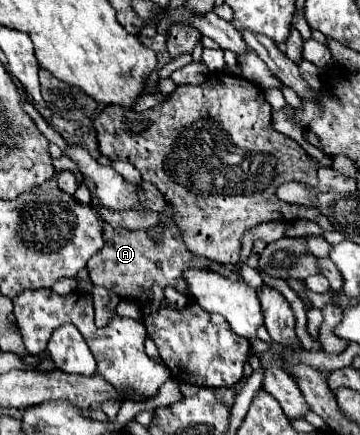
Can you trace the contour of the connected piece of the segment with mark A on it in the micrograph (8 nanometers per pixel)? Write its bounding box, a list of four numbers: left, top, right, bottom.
[88,218,240,300]

